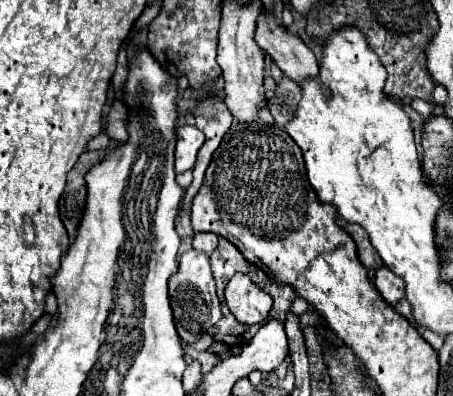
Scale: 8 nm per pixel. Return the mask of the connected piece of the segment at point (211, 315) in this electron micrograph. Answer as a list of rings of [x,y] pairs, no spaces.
[[[188,250],[180,256],[180,266],[178,272],[170,276],[170,306],[174,312],[174,322],[180,338],[184,342],[196,342],[208,328],[212,328],[220,318],[220,302],[216,296],[216,286],[214,286],[214,276],[210,270],[210,260],[206,254],[200,250]]]

